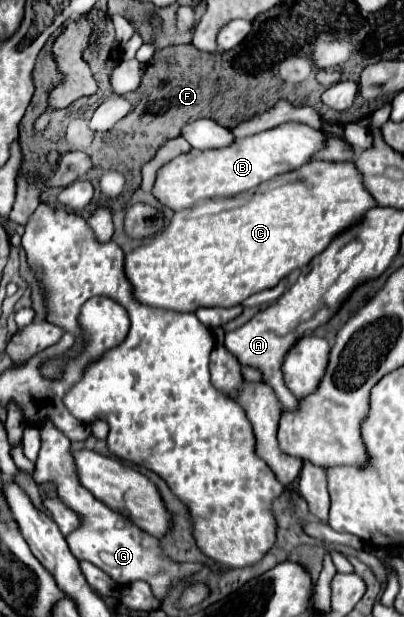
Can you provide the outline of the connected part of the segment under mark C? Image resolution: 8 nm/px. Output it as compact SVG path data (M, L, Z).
M352 160L312 161L286 174L236 197L206 198L190 208L174 212L172 222L158 232L158 236L126 254L126 276L132 280L136 300L146 306L176 312L194 312L202 306L238 306L248 296L274 288L280 280L308 266L310 260L318 256L318 252L324 252L336 236L362 222L366 212L378 206L378 202L370 198L370 192L366 192L362 174Z

